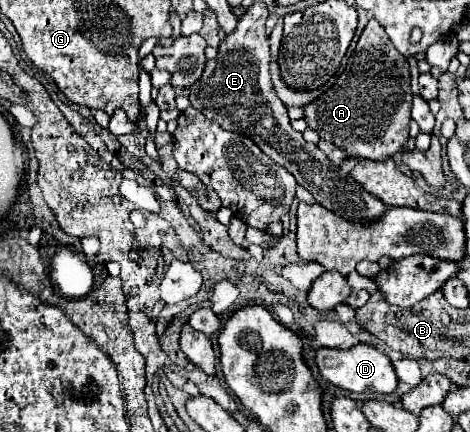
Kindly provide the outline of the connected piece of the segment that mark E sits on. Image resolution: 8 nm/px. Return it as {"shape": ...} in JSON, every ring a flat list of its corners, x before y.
{"shape":[[241,17,235,33,227,35,221,43,217,59,207,61,201,79,189,87,191,105,207,119,219,123,223,129,255,139,255,145,277,165,293,173,297,183,305,187,325,209,353,223,375,223,375,219,379,219,389,207,377,197,369,195,351,175,341,173,337,165,329,163,317,145,305,143,301,133,291,129,287,109,275,95,269,75,265,19,267,17]]}

